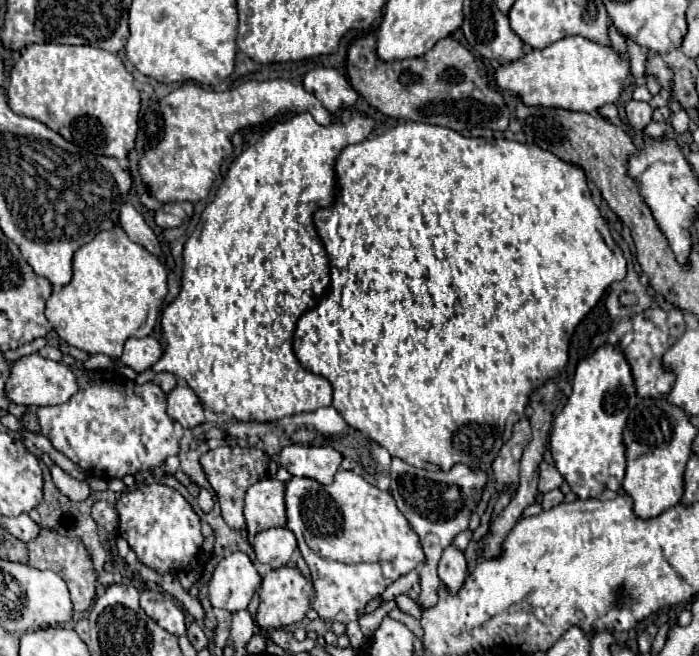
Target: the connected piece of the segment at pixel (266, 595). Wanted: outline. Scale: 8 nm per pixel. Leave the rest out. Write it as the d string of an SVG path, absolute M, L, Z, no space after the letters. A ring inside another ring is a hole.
M282 566L276 570L270 570L266 576L266 582L260 588L260 608L258 608L258 624L264 630L280 628L280 626L292 626L304 620L308 608L310 608L310 580L296 568L296 566Z

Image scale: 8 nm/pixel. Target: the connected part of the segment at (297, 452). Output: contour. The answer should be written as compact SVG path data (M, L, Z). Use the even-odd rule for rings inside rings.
M292 444L282 448L278 454L278 464L286 466L292 476L314 478L320 484L330 484L338 472L342 454L332 446L302 446Z

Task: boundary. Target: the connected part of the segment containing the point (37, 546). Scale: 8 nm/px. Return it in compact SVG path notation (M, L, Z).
M40 528L40 534L28 542L28 552L30 552L30 558L28 558L28 564L30 566L36 566L40 570L52 570L56 574L60 574L64 578L64 582L68 584L68 590L70 590L70 596L72 596L72 604L74 604L74 610L78 612L84 612L92 606L94 598L96 598L96 586L98 586L98 572L92 564L92 558L90 558L90 552L86 550L86 546L82 544L80 538L70 538L70 536L64 536L56 530L48 530L48 528Z

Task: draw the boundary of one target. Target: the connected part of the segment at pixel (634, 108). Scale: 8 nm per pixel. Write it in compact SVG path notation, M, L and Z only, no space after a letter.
M630 100L626 104L626 114L628 114L628 120L630 124L636 128L636 130L644 130L644 126L652 120L652 106L648 102L636 102L636 100Z

